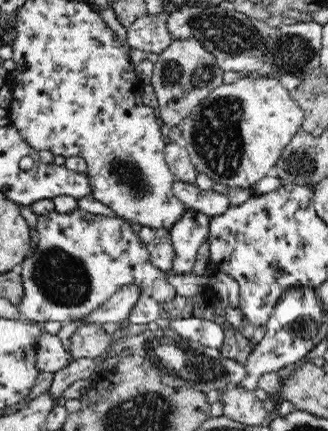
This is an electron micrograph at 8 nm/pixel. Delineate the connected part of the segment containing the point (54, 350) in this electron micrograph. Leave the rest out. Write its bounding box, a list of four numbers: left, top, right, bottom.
[36,332,71,373]

